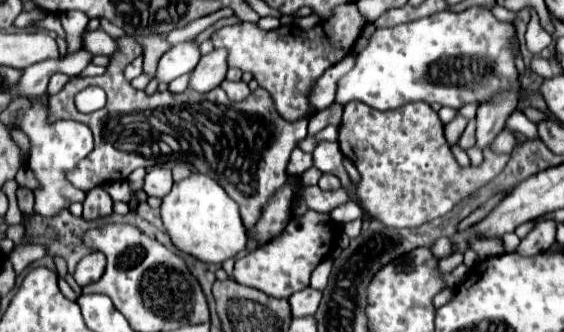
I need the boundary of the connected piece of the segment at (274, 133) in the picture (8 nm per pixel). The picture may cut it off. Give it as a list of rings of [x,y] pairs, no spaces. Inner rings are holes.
[[[132,36],[114,38],[116,52],[110,56],[106,72],[94,78],[70,78],[62,92],[50,96],[48,122],[78,120],[94,132],[94,150],[68,172],[68,180],[88,192],[110,180],[126,180],[136,168],[150,168],[166,162],[188,162],[196,172],[214,178],[228,196],[240,206],[240,216],[246,228],[256,224],[260,208],[286,182],[286,164],[296,144],[306,138],[308,120],[286,122],[276,114],[272,98],[262,88],[256,88],[246,100],[232,102],[222,88],[196,92],[192,88],[174,94],[170,90],[146,94],[136,90],[124,76],[124,68],[144,54],[142,44]],[[82,86],[104,88],[108,102],[92,114],[80,114],[74,106],[74,96]]]

